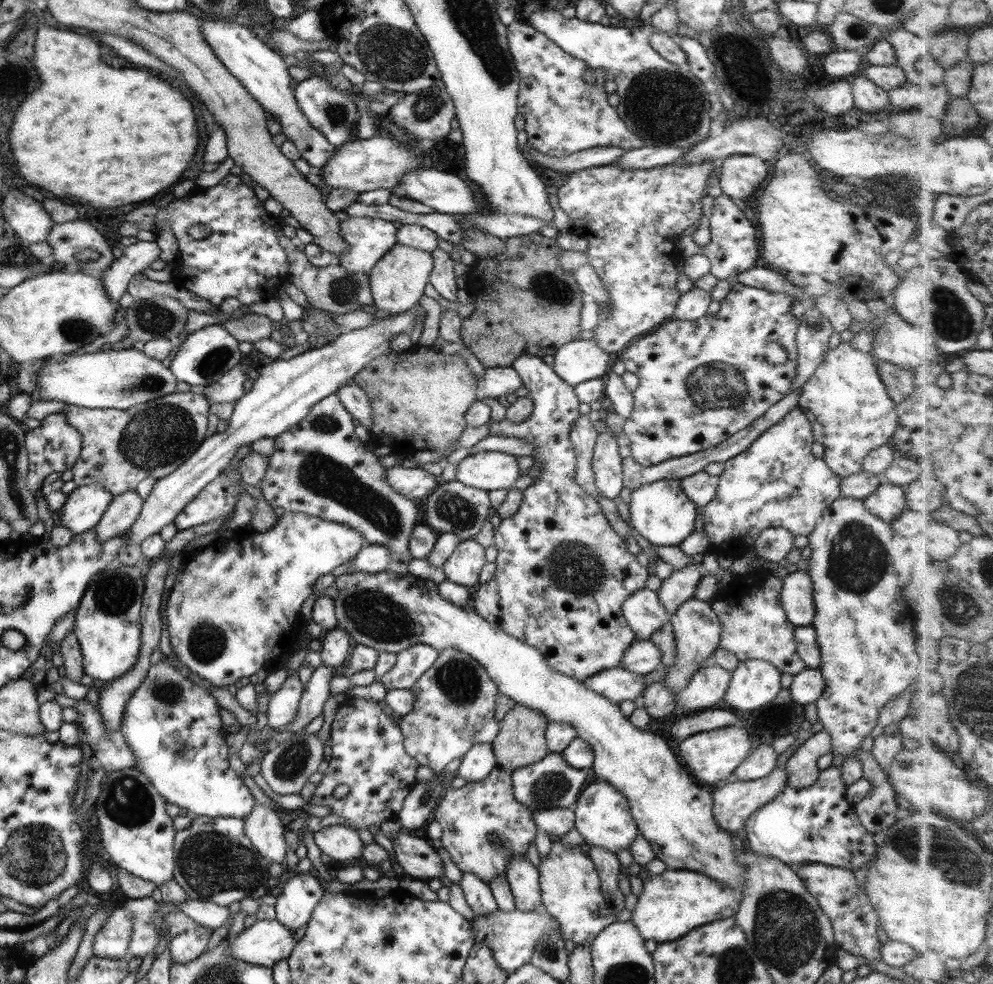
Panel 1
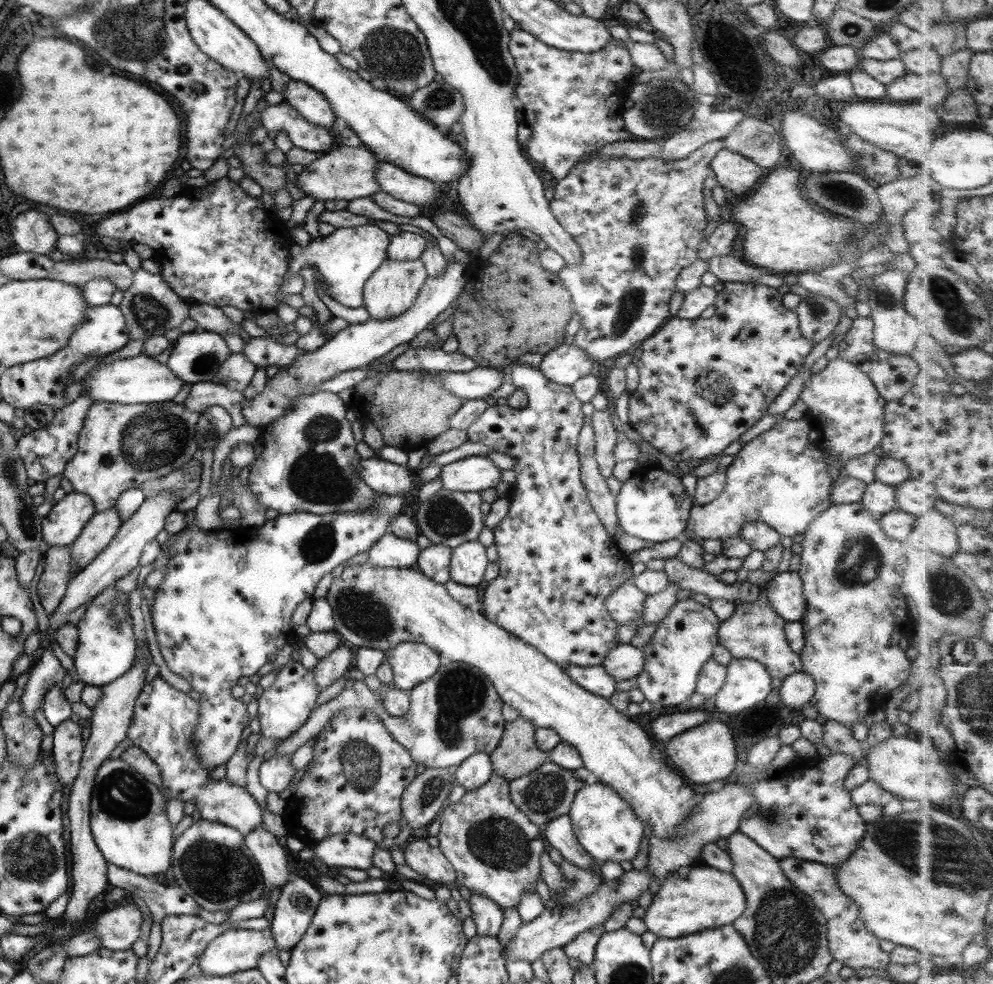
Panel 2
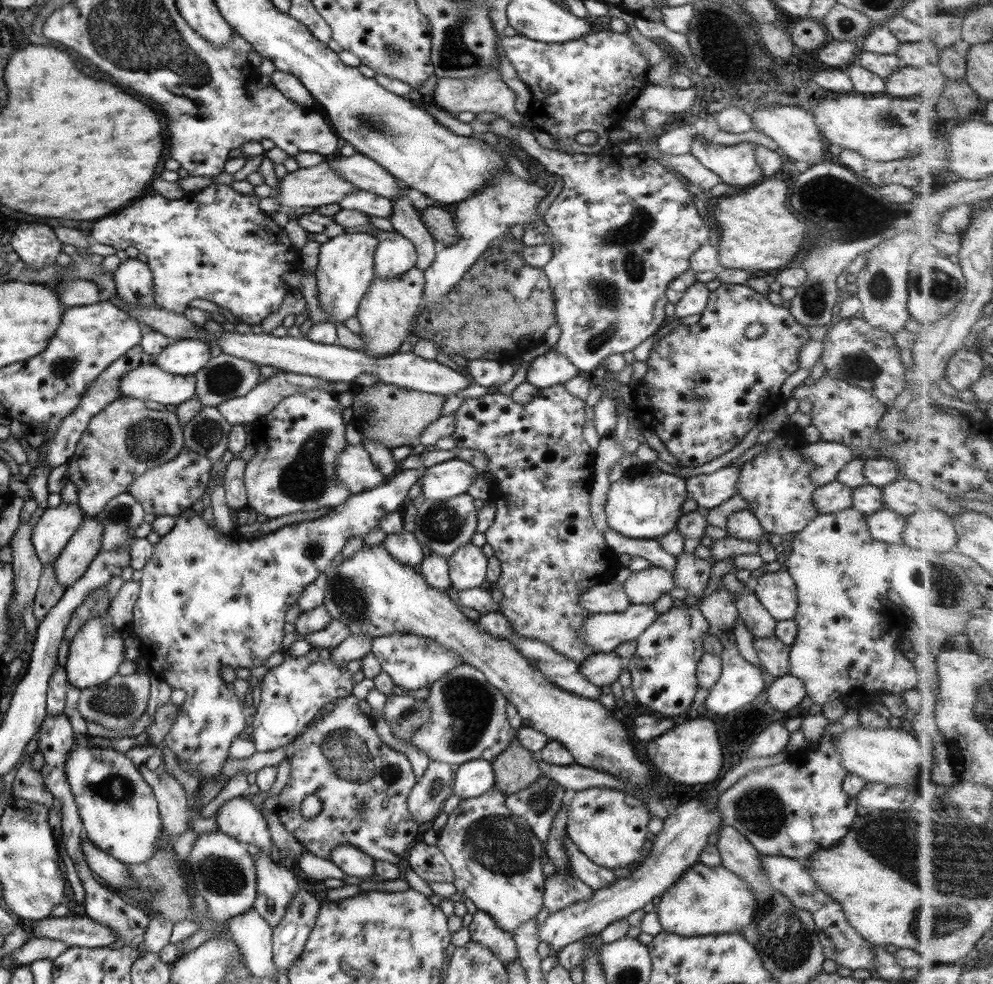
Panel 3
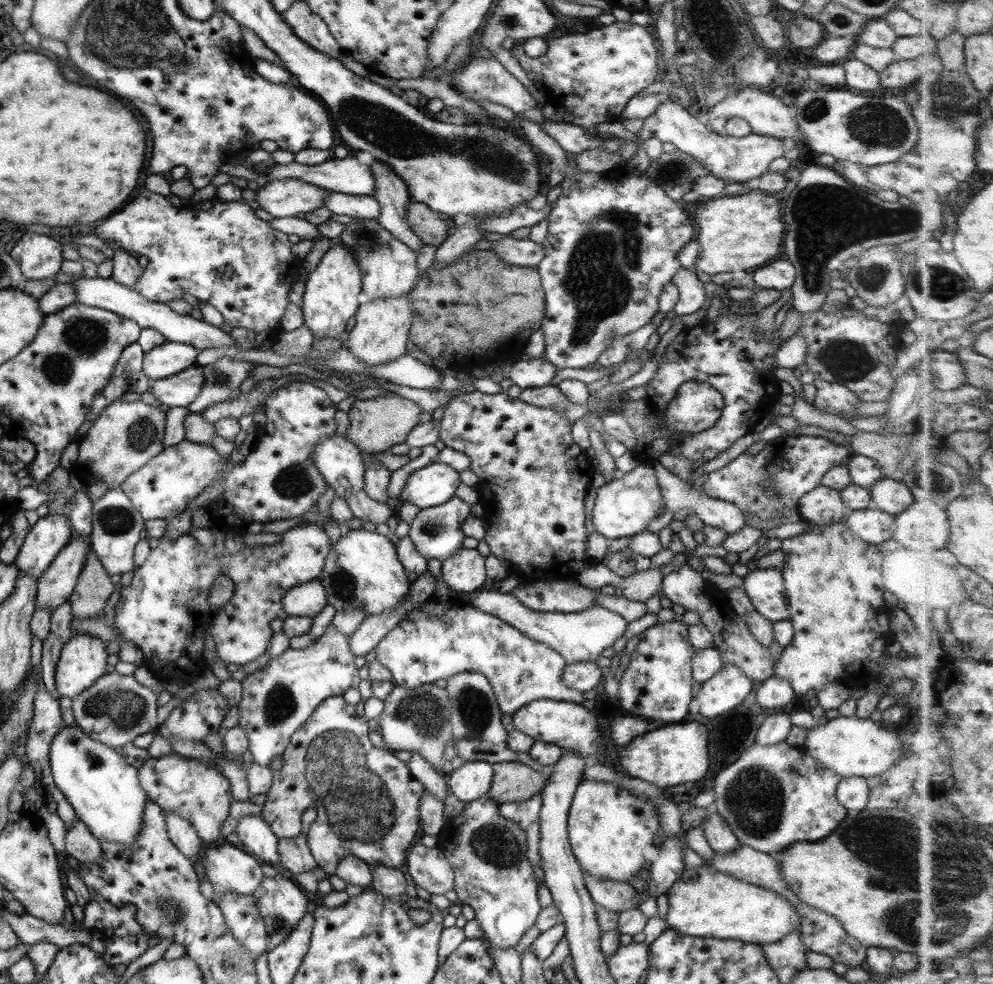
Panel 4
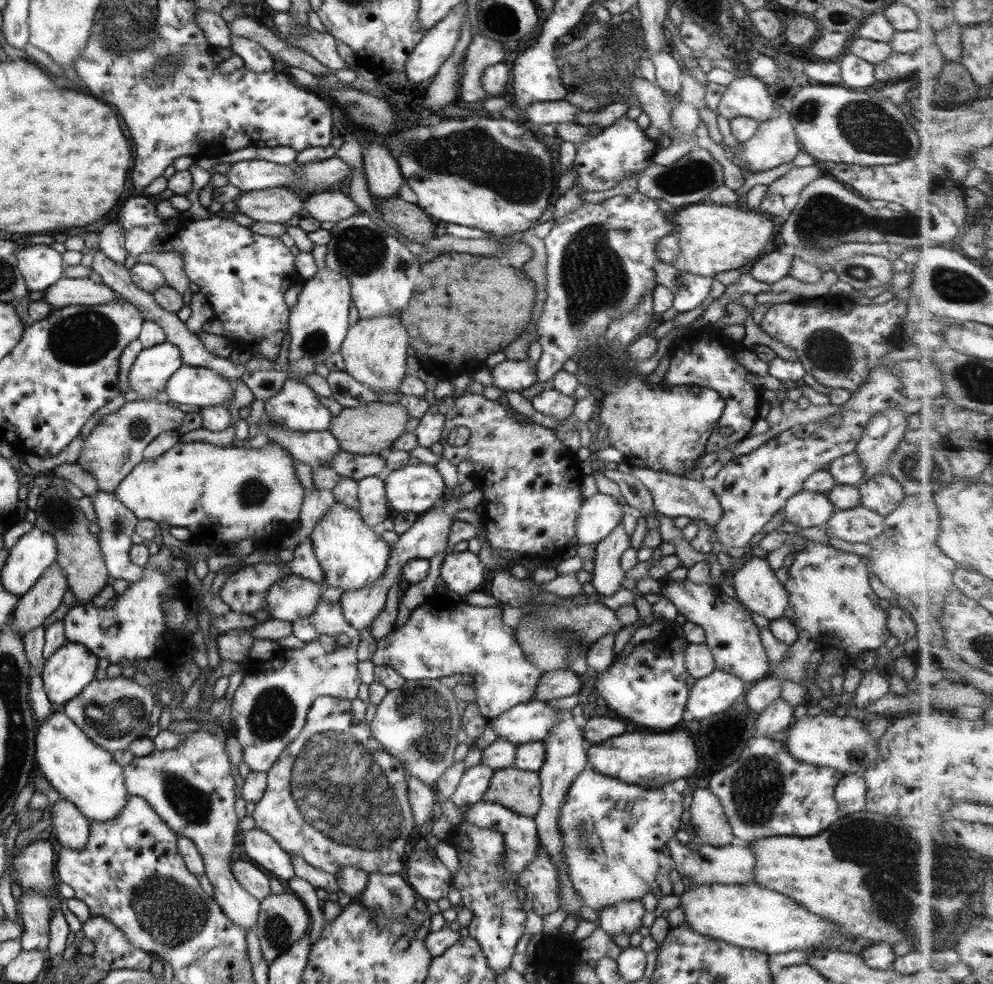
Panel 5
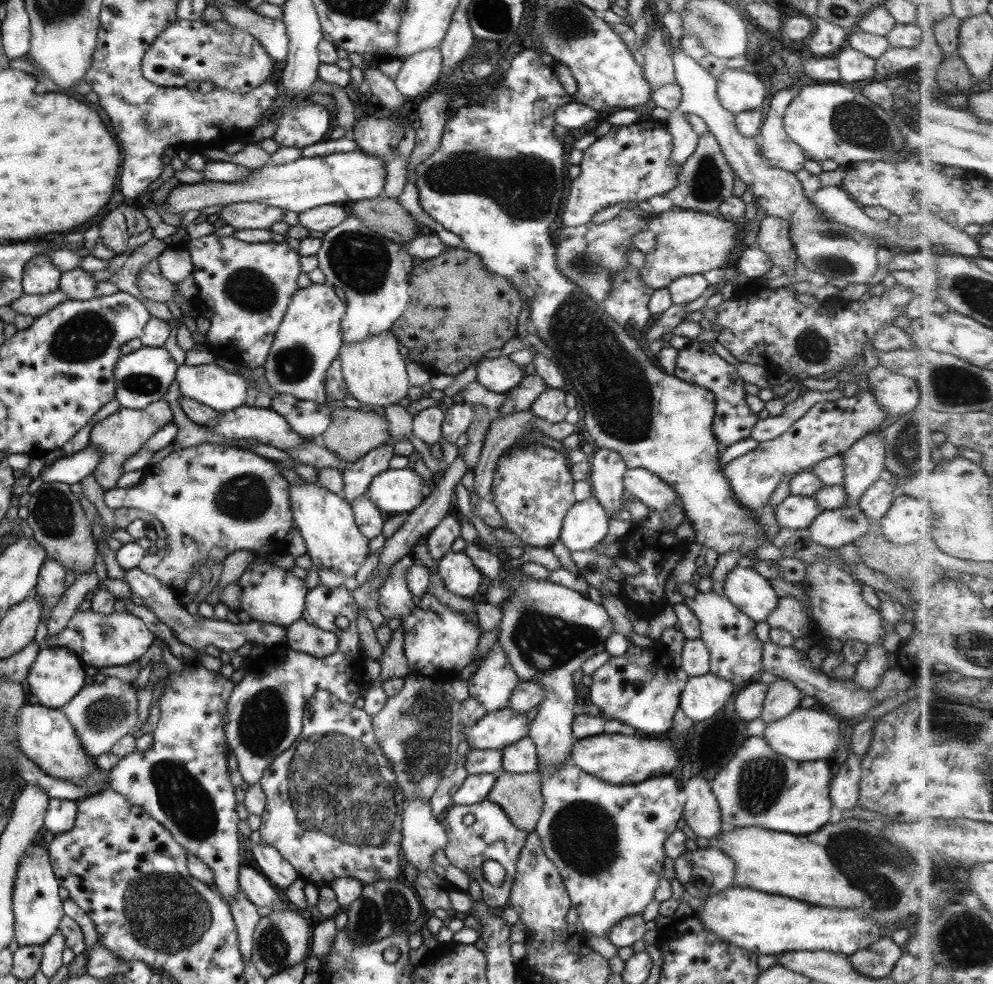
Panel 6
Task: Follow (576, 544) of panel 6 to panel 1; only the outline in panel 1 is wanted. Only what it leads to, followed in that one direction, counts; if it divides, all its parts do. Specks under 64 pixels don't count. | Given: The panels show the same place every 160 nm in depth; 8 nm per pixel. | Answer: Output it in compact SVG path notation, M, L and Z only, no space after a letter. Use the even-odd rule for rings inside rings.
M655 480L651 484L635 488L629 496L629 522L633 530L651 545L678 546L684 538L694 532L697 510L681 491L678 480Z

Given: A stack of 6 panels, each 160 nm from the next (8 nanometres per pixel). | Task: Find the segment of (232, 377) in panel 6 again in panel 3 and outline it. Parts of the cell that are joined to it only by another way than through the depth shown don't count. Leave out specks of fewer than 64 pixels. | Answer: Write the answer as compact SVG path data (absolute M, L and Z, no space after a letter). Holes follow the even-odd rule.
M155 364L143 365L121 377L119 394L123 398L177 405L195 395L195 378L161 371Z

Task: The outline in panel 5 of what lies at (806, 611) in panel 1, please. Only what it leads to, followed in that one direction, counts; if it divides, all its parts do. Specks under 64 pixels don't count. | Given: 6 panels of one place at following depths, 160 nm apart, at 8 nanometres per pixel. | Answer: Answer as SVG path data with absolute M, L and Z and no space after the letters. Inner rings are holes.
M752 556L731 575L734 597L741 606L765 622L782 616L788 605L787 592L769 569L765 558Z

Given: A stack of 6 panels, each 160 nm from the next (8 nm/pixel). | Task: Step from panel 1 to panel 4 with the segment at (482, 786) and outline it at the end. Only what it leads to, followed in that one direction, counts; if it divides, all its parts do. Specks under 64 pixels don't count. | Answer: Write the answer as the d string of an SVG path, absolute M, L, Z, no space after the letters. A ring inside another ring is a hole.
M486 794L473 802L465 803L464 809L453 818L443 823L438 834L436 848L439 849L454 875L453 892L457 899L473 909L475 920L488 946L503 950L512 948L525 931L537 919L541 911L537 899L538 884L525 857L525 834L514 822L498 815L498 803L493 802Z

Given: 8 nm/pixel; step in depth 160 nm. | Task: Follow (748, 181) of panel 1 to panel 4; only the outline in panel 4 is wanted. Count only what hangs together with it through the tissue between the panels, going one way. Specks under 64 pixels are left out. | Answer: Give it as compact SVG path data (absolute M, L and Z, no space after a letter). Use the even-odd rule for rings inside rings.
M675 99L661 101L656 109L647 118L644 118L644 124L640 130L639 138L641 140L657 138L662 143L672 144L678 151L702 162L709 174L715 175L725 182L745 183L750 178L761 177L766 172L769 162L783 156L785 150L792 145L789 140L753 132L741 138L714 133L705 124L699 123Z

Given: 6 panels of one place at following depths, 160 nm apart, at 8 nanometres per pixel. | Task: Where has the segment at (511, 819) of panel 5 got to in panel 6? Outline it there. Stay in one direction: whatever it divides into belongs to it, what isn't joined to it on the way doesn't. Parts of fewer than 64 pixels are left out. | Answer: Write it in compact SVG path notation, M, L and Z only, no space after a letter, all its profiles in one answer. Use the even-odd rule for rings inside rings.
M487 799L471 806L451 804L439 821L445 837L447 837L443 854L449 861L449 866L458 869L468 878L473 878L477 882L481 889L483 905L491 908L504 907L509 900L519 852L521 852L528 834L515 828L506 814ZM486 860L499 863L505 870L505 878L500 886L491 886L483 879L481 866Z

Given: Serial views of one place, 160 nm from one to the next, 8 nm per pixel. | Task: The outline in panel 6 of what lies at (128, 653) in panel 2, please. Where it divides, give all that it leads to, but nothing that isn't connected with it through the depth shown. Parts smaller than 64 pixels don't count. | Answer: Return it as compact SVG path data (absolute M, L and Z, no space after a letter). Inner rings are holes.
M61 646L46 647L36 652L24 680L28 699L45 708L61 709L84 685L85 664L70 650Z

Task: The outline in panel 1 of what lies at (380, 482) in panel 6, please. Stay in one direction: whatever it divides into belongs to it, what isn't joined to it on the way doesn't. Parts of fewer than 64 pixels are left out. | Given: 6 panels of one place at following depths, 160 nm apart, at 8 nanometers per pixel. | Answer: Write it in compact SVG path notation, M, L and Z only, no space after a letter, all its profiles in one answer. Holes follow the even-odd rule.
M477 452L456 464L454 479L465 487L481 491L508 491L520 474L515 456L504 452Z

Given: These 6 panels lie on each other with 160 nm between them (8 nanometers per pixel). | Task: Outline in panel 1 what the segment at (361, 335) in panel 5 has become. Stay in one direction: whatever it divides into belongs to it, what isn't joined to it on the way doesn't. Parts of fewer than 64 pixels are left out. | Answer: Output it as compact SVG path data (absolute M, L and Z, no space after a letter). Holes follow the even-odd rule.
M402 244L393 245L368 272L369 290L372 304L387 314L399 314L419 304L423 296L423 286L428 282L432 269L429 252L415 250Z

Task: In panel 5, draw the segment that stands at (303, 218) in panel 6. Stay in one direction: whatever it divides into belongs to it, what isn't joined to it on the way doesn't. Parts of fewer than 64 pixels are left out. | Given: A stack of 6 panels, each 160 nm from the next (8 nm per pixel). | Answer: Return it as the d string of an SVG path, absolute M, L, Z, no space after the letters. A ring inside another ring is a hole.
M323 190L307 197L302 203L302 215L308 215L320 223L336 223L362 212L342 190Z

